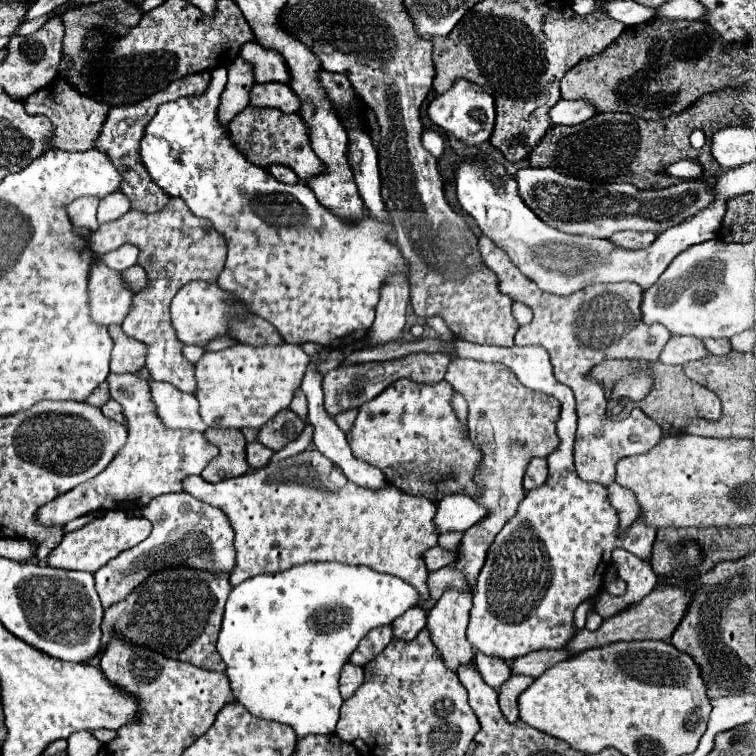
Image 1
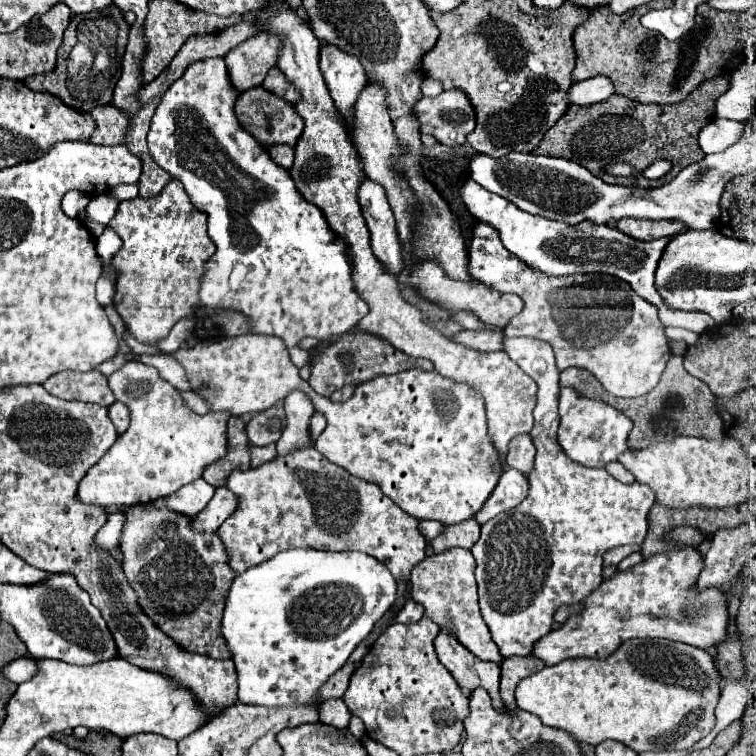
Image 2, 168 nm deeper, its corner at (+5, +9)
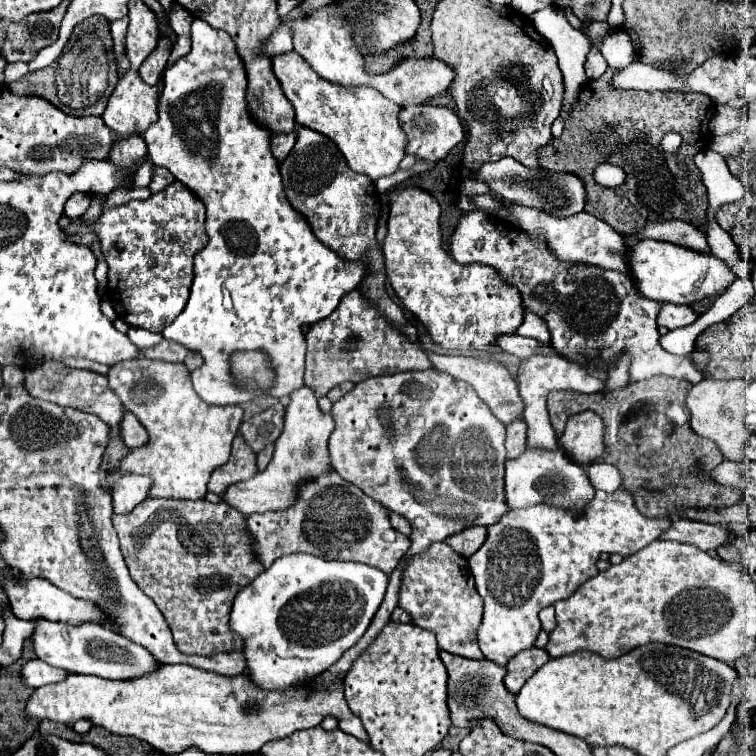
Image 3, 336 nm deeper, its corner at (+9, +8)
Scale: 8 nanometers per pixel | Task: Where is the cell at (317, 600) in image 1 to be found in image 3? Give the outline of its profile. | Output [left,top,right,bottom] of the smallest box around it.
[230,554,388,690]

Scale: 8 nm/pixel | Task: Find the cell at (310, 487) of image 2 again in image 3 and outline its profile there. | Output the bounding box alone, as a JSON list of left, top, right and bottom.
[244,468,410,574]

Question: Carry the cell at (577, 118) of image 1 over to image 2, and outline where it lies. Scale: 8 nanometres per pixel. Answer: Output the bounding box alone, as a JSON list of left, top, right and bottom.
[568,75,614,105]

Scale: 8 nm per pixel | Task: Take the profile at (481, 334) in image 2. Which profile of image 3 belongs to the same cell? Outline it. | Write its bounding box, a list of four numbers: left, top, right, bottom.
[496,334,542,358]

